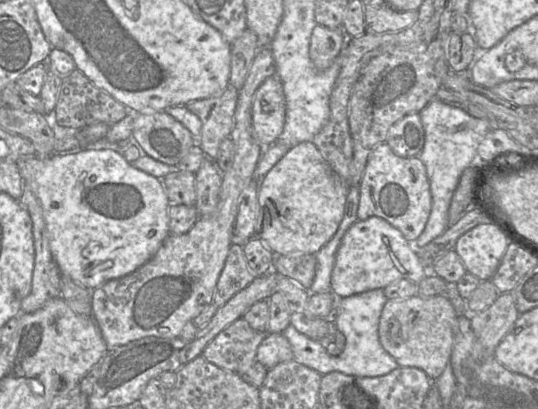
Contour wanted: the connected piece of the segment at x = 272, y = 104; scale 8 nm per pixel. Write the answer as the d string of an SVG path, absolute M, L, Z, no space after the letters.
M277 76L267 78L257 89L252 102L252 125L261 146L274 144L285 123L285 96Z

